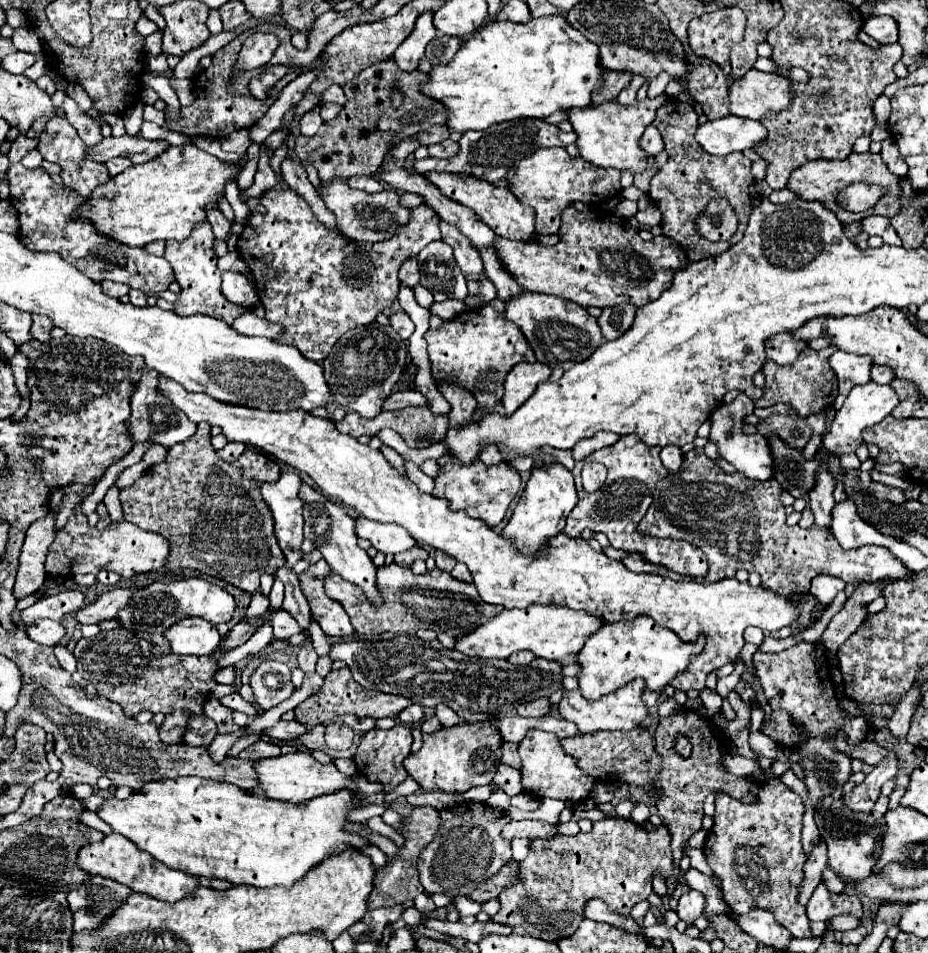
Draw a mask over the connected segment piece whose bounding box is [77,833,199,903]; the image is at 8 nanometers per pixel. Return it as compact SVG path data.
M111 833L99 843L89 843L85 847L81 847L77 865L79 865L79 869L87 871L89 875L101 875L101 877L113 879L121 885L127 885L135 893L145 893L145 895L151 895L151 897L155 897L159 901L167 901L167 903L179 901L199 887L199 879L195 879L191 875L183 875L181 871L169 869L163 863L159 863L157 859L151 859L151 855L147 855L145 851L139 851L135 847L135 843L131 843L129 839L123 839L123 835L119 835L119 833Z

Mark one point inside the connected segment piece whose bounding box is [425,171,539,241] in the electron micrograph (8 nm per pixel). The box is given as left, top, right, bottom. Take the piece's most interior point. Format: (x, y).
(495, 206)

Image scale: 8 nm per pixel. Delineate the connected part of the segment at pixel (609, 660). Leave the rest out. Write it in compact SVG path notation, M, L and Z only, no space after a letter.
M639 617L633 623L619 621L603 625L595 635L591 635L591 639L587 639L585 647L577 655L577 663L581 667L577 673L579 691L581 695L587 695L587 699L599 699L635 677L643 677L647 689L665 689L669 679L685 671L689 659L695 657L703 645L703 637L699 637L697 643L683 643L673 631L657 625L651 617Z

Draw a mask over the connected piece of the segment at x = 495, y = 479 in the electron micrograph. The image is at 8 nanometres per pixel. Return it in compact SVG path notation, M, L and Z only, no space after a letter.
M443 455L437 459L437 465L439 475L435 477L435 489L431 495L447 499L451 511L465 511L469 517L485 521L487 527L497 527L503 521L509 503L521 487L519 473L507 461L501 461L499 465L485 465L477 459L465 465L453 455Z

